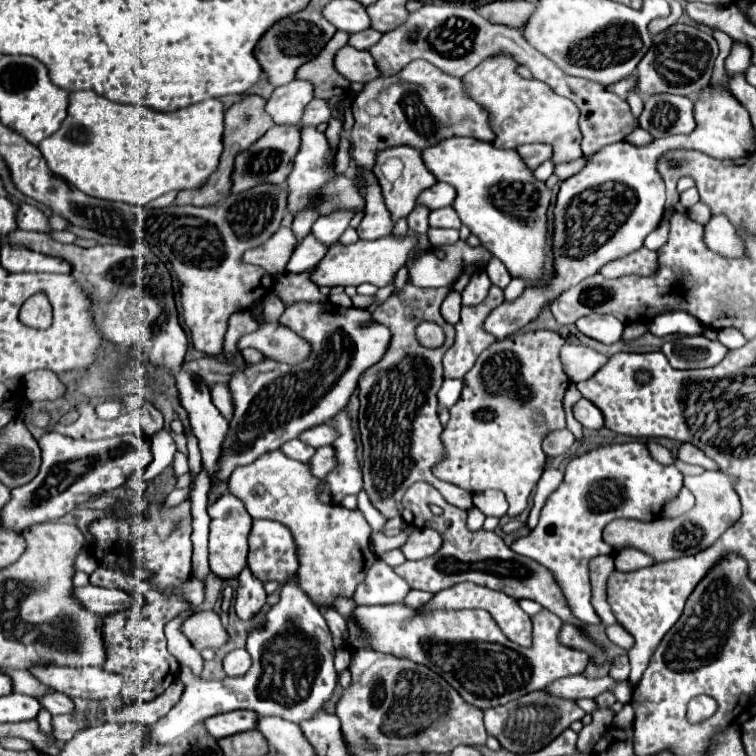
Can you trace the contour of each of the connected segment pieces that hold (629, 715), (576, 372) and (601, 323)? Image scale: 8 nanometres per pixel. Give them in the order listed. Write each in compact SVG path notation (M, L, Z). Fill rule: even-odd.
M626 704L616 716L614 716L614 726L616 728L632 728L634 722L634 710L630 708L630 704Z
M566 344L560 352L563 369L572 382L582 382L592 378L606 362L608 358L588 346L572 346Z
M584 316L576 322L578 330L582 334L586 334L588 338L594 338L602 344L614 344L620 340L624 324L620 320L616 320L614 316Z

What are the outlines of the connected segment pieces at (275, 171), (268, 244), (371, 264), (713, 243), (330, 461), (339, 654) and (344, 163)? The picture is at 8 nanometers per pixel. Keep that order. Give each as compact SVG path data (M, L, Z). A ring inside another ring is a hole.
M272 126L260 140L256 140L248 150L242 150L234 160L234 172L230 176L232 190L230 194L246 192L258 184L282 184L290 174L290 164L298 152L300 128L298 126Z
M280 228L270 240L266 240L264 244L244 252L242 258L248 264L264 268L268 274L272 274L276 278L276 276L284 274L284 266L292 256L294 244L296 244L296 238L294 238L292 230L290 228Z
M386 236L386 238L378 238L378 240L358 240L356 244L350 246L342 246L342 244L334 244L328 248L326 256L312 268L310 272L310 280L316 286L360 286L364 282L370 282L378 288L386 286L392 282L394 274L406 264L408 254L416 248L416 236L404 236L404 238L394 238L394 236Z
M714 216L704 226L704 240L710 250L722 256L742 256L744 242L738 238L734 226L724 216Z
M330 446L316 448L316 454L308 462L308 466L310 466L310 474L314 474L318 478L324 476L330 468L334 468L334 450Z
M348 648L336 650L336 660L334 660L334 664L336 664L336 672L338 672L338 674L340 674L342 670L346 670L348 664L350 664L350 650L348 650Z
M340 137L339 148L336 153L336 173L346 174L347 169L350 166L351 156L350 154L350 141L347 137Z

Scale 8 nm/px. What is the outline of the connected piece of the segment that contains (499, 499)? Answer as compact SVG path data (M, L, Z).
M502 492L474 494L474 506L480 508L486 516L496 516L496 518L502 518L508 510L508 504L506 504L506 498L502 496Z

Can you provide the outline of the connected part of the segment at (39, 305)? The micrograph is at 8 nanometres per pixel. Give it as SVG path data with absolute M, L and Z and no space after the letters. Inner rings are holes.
M44 292L30 296L20 310L20 320L32 328L48 328L52 324L52 304Z

